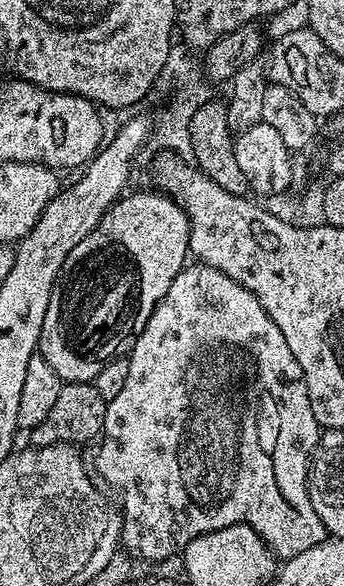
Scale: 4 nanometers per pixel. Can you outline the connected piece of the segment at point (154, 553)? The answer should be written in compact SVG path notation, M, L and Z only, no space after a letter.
M200 262L181 268L175 282L171 282L171 290L161 293L161 301L145 323L145 329L139 334L135 346L127 353L127 359L129 365L125 385L121 393L108 400L105 405L105 426L96 445L98 474L111 487L121 491L121 544L126 553L132 554L138 561L165 562L178 555L197 536L223 530L232 524L250 524L281 558L311 550L311 546L327 539L323 522L319 514L315 514L315 506L311 506L309 497L311 457L323 429L311 410L305 375L299 362L295 362L295 354L291 354L279 326L271 322L267 310L263 310L259 298L251 294L251 290L239 286L235 278L227 278L227 274Z

